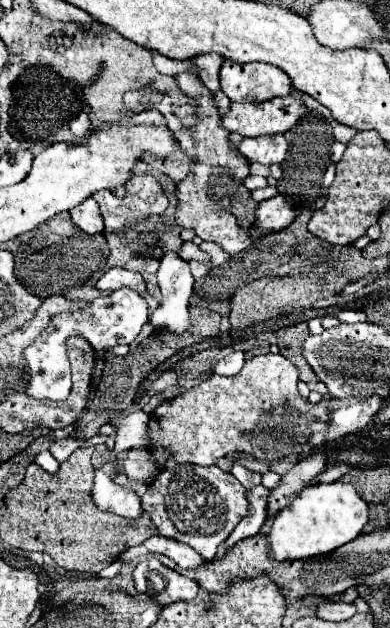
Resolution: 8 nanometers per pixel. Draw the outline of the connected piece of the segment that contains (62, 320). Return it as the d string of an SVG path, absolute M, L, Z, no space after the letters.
M124 287L118 289L106 297L98 297L92 301L92 307L86 311L74 311L74 313L60 313L52 319L50 327L32 343L32 347L26 347L24 357L28 361L30 369L30 385L28 393L36 399L52 399L62 401L68 397L72 383L70 379L70 363L66 359L66 339L72 335L82 335L92 343L96 351L110 349L114 345L130 345L136 335L140 333L142 325L148 323L148 303L142 295L136 291Z

